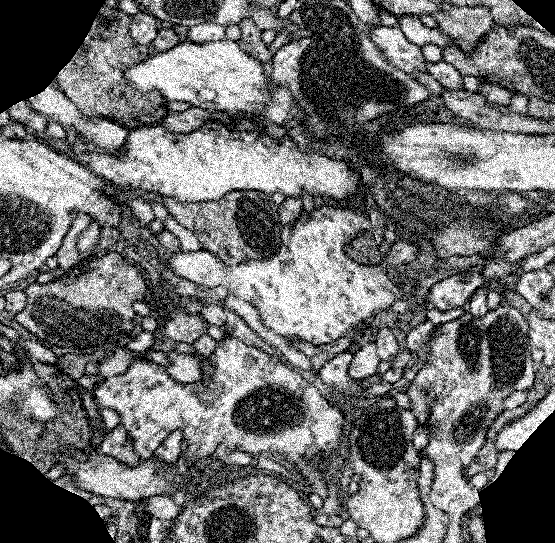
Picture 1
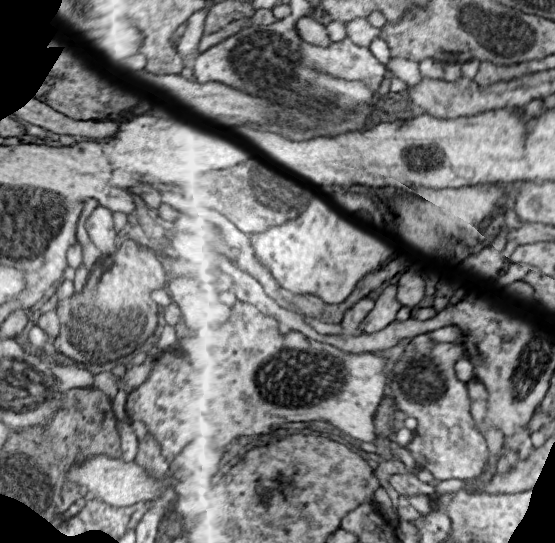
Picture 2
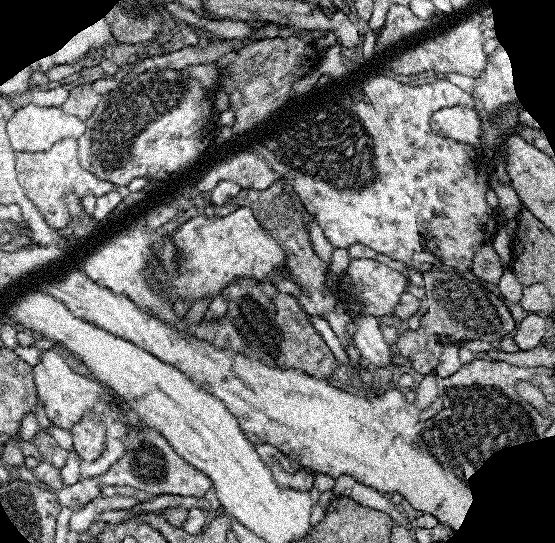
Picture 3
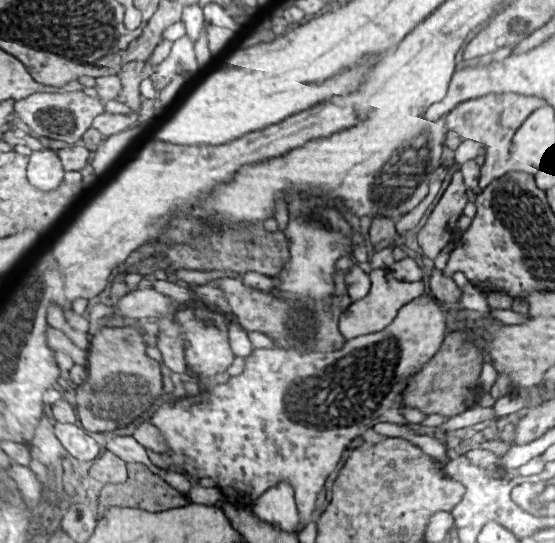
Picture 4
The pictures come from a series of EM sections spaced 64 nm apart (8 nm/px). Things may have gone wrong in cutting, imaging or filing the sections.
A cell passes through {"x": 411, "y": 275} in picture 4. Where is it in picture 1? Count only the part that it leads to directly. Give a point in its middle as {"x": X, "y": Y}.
{"x": 387, "y": 348}

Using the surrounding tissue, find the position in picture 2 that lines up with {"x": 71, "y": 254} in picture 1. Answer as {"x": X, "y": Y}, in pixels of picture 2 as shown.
{"x": 87, "y": 246}

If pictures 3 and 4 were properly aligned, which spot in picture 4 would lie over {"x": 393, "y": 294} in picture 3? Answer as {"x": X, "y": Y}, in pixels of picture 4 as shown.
{"x": 188, "y": 358}

